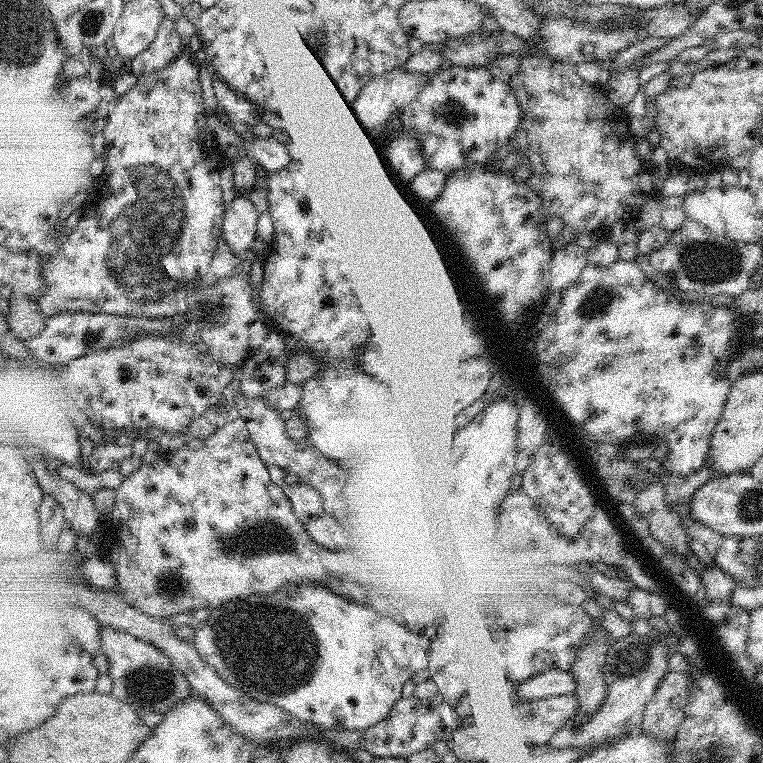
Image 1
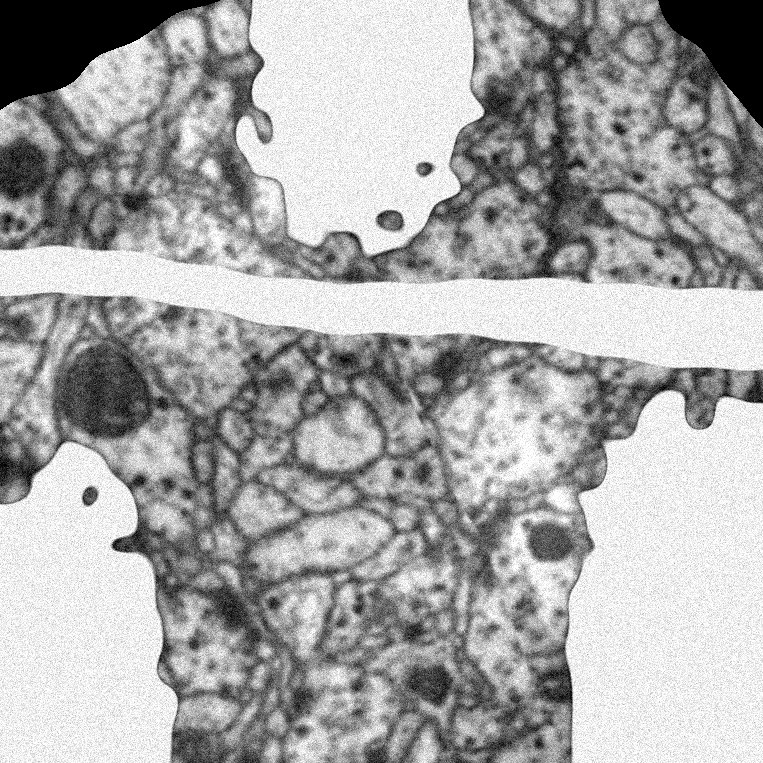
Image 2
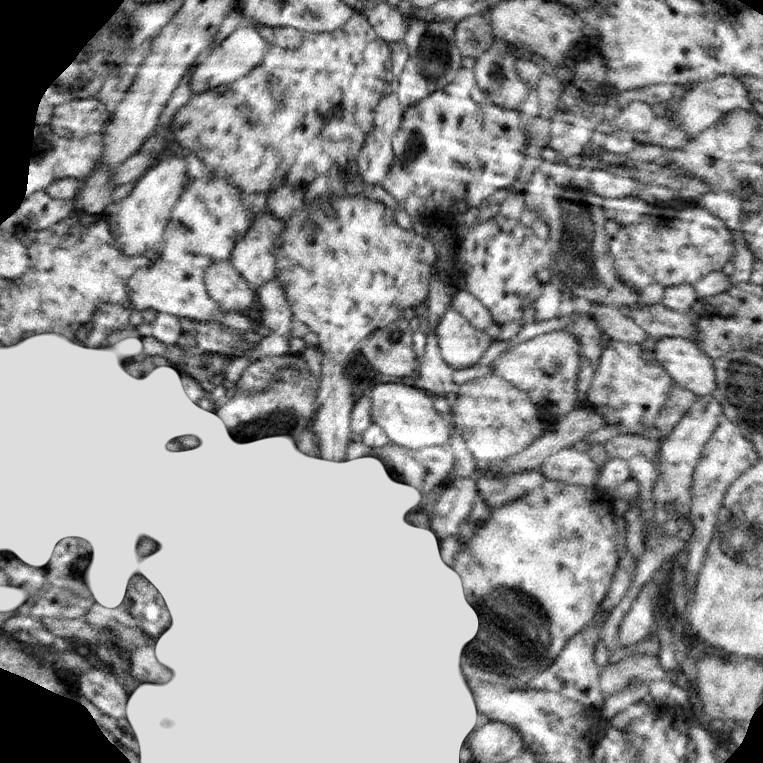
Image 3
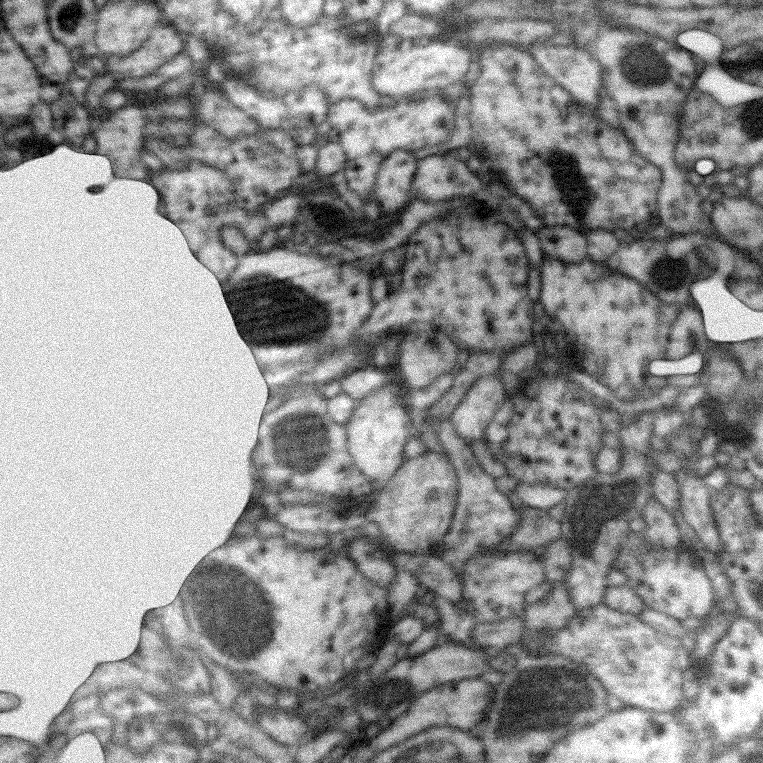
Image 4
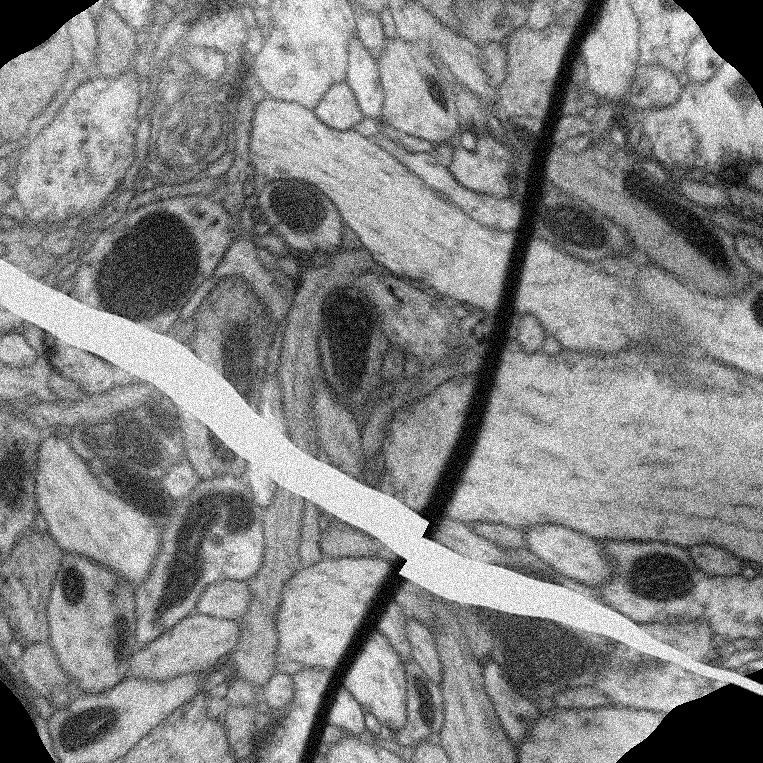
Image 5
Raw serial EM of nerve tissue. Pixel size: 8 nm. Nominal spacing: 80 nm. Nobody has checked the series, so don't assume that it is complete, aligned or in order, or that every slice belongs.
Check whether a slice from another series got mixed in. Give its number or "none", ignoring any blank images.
5

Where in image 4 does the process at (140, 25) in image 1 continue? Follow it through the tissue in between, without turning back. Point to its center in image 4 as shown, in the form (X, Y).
(122, 25)

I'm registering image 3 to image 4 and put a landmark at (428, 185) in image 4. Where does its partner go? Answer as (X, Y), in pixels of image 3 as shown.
(256, 266)

